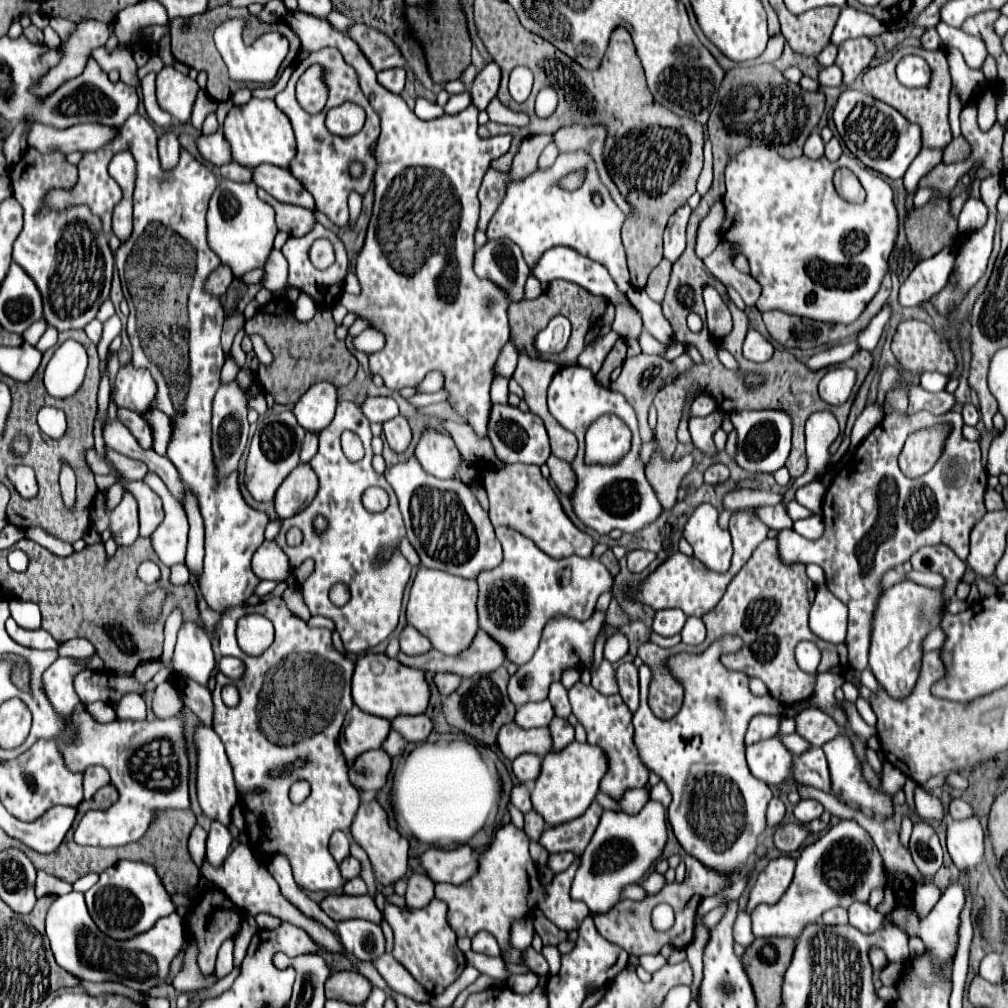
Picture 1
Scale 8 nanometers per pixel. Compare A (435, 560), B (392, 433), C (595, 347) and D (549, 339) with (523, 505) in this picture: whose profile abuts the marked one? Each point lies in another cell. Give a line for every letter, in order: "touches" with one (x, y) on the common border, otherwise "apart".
A: touches (490, 519)
B: apart
C: apart
D: apart

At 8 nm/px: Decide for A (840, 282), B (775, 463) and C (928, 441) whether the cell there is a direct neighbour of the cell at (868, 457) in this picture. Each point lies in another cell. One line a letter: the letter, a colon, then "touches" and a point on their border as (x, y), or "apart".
A: apart
B: apart
C: touches (938, 456)

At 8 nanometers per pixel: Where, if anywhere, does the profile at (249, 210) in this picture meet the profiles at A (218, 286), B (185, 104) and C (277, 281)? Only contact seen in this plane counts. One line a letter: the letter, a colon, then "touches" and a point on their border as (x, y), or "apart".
A: touches (230, 269)
B: apart
C: touches (267, 257)

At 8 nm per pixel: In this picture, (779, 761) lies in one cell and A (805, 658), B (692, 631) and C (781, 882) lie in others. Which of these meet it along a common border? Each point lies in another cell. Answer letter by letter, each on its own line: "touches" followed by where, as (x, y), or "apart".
A: apart
B: apart
C: apart

